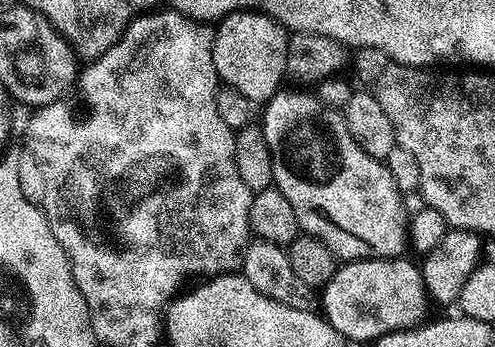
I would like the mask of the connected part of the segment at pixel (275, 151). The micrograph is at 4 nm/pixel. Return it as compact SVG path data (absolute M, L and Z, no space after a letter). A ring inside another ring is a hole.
M281 89L277 91L273 99L269 99L267 103L263 104L264 120L262 120L262 126L266 137L266 145L270 149L270 157L272 158L272 182L286 197L286 201L290 201L290 205L294 209L294 217L300 223L301 232L318 237L318 241L325 243L335 253L337 260L340 261L395 259L403 256L406 251L406 214L401 199L402 192L398 189L398 185L394 185L394 177L390 177L387 166L372 155L367 155L358 145L358 141L350 133L348 123L344 119L343 110L326 105L311 90L292 90L296 91Z

